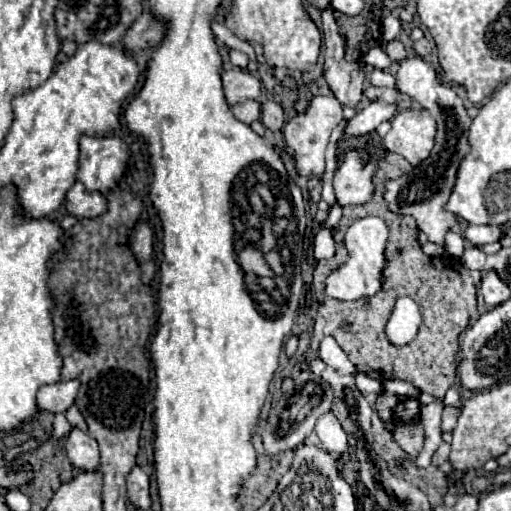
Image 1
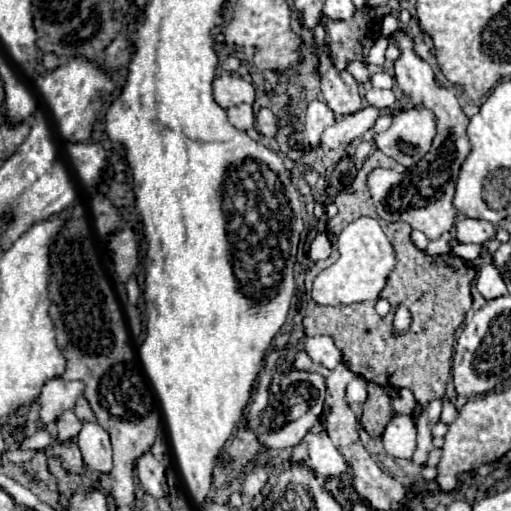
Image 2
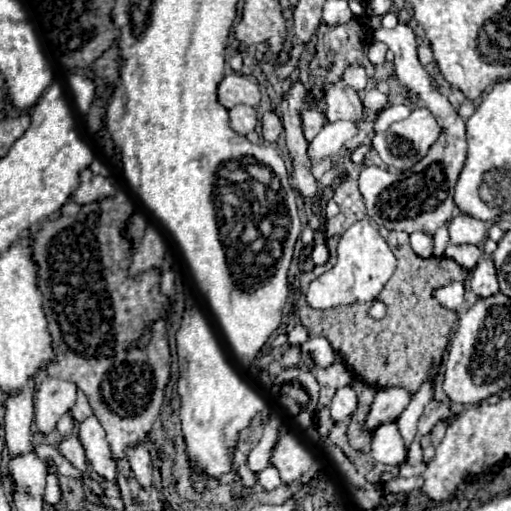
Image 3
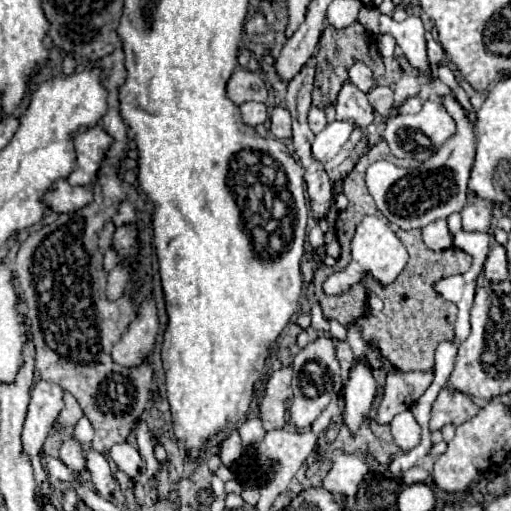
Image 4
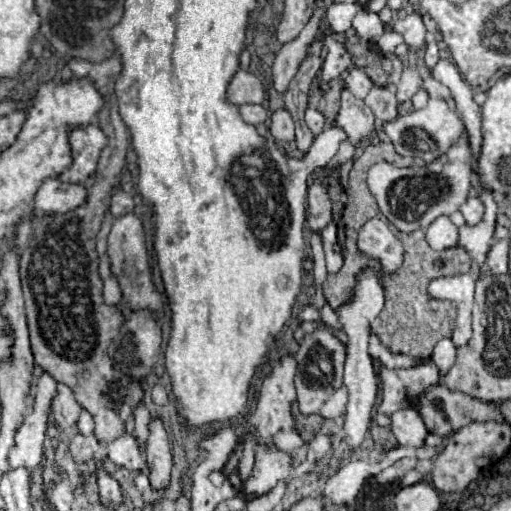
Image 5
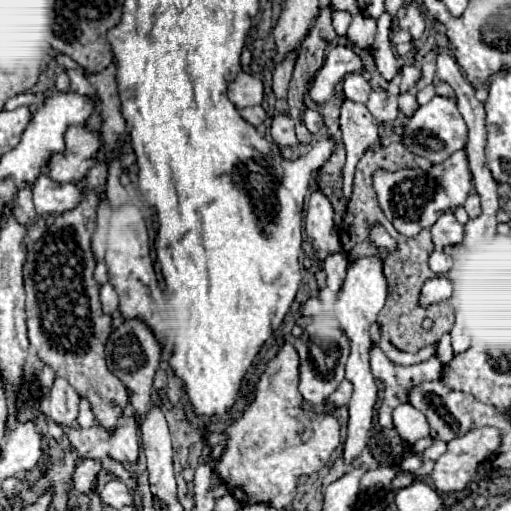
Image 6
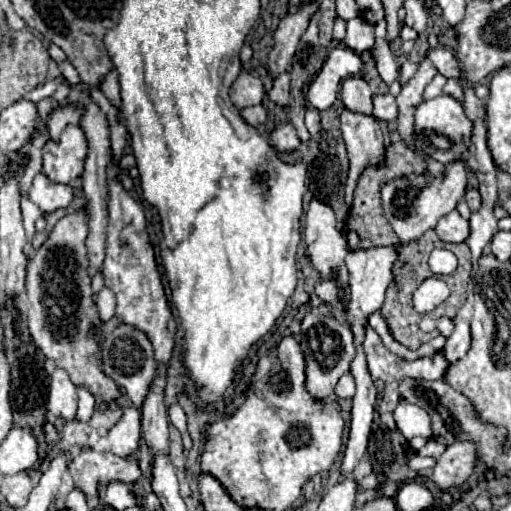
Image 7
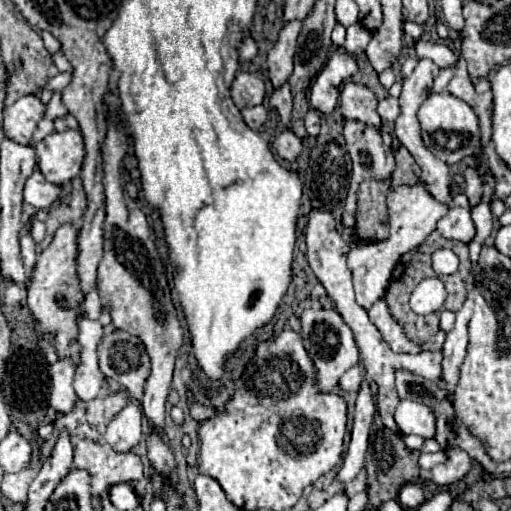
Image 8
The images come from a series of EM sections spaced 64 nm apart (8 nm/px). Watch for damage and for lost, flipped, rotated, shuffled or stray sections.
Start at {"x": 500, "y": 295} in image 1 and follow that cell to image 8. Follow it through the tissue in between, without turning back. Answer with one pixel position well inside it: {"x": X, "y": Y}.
{"x": 507, "y": 237}

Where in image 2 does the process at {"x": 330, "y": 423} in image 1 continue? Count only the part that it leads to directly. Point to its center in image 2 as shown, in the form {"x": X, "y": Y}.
{"x": 326, "y": 462}

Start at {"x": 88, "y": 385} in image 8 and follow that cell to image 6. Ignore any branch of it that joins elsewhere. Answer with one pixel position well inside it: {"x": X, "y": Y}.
{"x": 86, "y": 418}

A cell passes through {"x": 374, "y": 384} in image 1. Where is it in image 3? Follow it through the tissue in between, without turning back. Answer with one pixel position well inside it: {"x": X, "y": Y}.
{"x": 344, "y": 402}

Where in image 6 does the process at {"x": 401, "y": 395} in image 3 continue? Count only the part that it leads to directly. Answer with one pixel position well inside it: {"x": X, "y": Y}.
{"x": 398, "y": 380}

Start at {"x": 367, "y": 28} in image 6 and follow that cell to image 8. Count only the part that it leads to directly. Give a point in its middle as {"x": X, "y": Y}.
{"x": 358, "y": 39}

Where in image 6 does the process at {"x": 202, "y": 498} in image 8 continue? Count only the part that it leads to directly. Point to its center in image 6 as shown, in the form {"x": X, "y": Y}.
{"x": 226, "y": 507}

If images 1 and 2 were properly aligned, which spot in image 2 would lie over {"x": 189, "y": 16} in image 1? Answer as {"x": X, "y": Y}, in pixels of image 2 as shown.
{"x": 177, "y": 22}

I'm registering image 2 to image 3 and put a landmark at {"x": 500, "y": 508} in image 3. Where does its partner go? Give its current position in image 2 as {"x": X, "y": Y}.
{"x": 506, "y": 503}

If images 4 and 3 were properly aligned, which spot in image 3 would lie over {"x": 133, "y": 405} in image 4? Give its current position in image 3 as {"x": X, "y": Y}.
{"x": 145, "y": 397}

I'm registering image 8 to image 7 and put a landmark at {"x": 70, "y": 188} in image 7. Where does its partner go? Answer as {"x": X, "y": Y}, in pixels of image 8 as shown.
{"x": 70, "y": 188}

